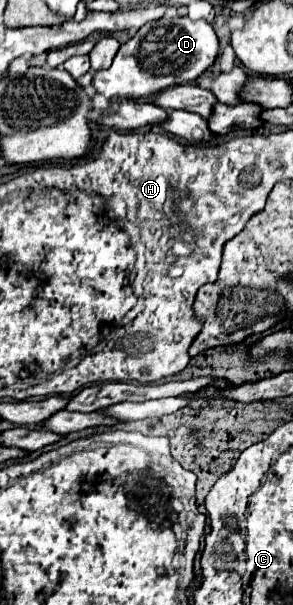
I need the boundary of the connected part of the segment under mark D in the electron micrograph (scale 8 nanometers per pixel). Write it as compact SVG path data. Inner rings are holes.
M160 18L156 22L144 24L134 38L120 46L112 66L108 70L94 72L92 86L98 94L106 98L148 98L164 88L176 84L194 82L204 70L208 70L218 54L218 38L214 28L206 20L180 18ZM148 94L148 96L142 96Z

